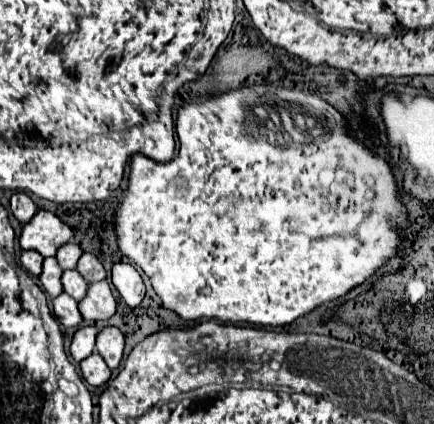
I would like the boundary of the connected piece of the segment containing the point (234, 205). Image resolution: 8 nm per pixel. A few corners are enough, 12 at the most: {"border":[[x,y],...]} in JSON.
{"border":[[316,95],[188,103],[118,247],[182,319],[286,325],[396,255]]}

